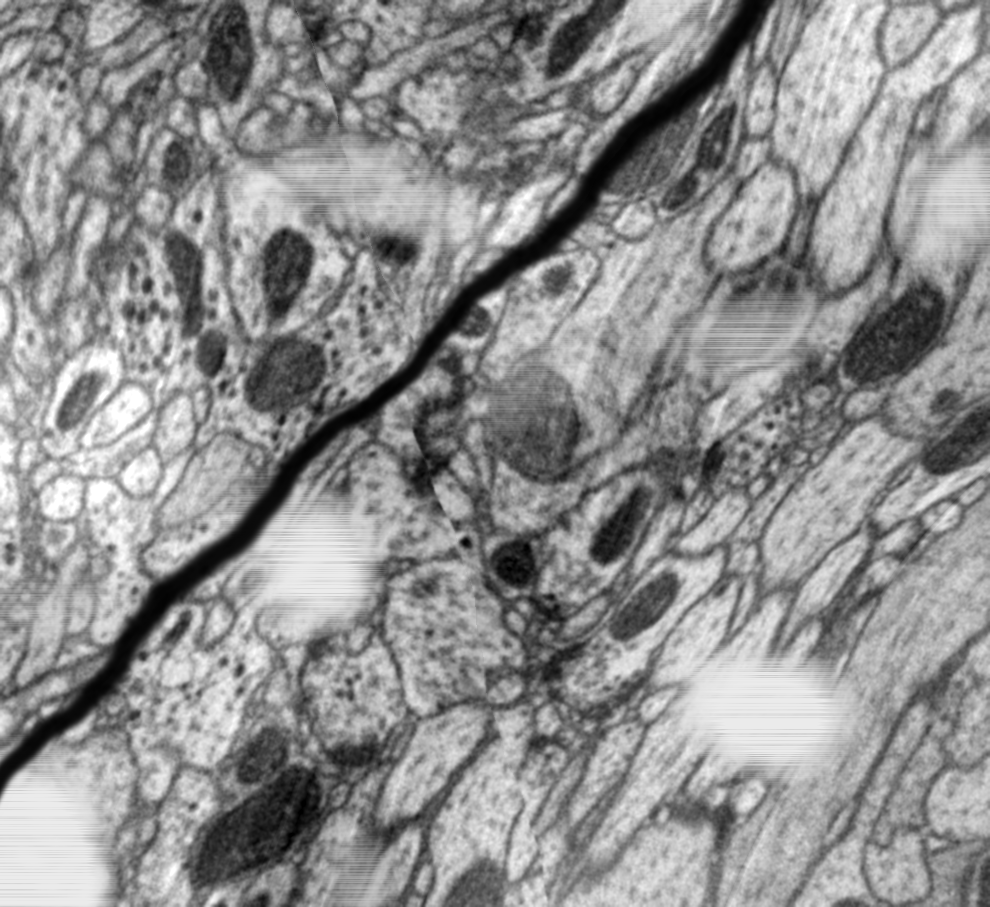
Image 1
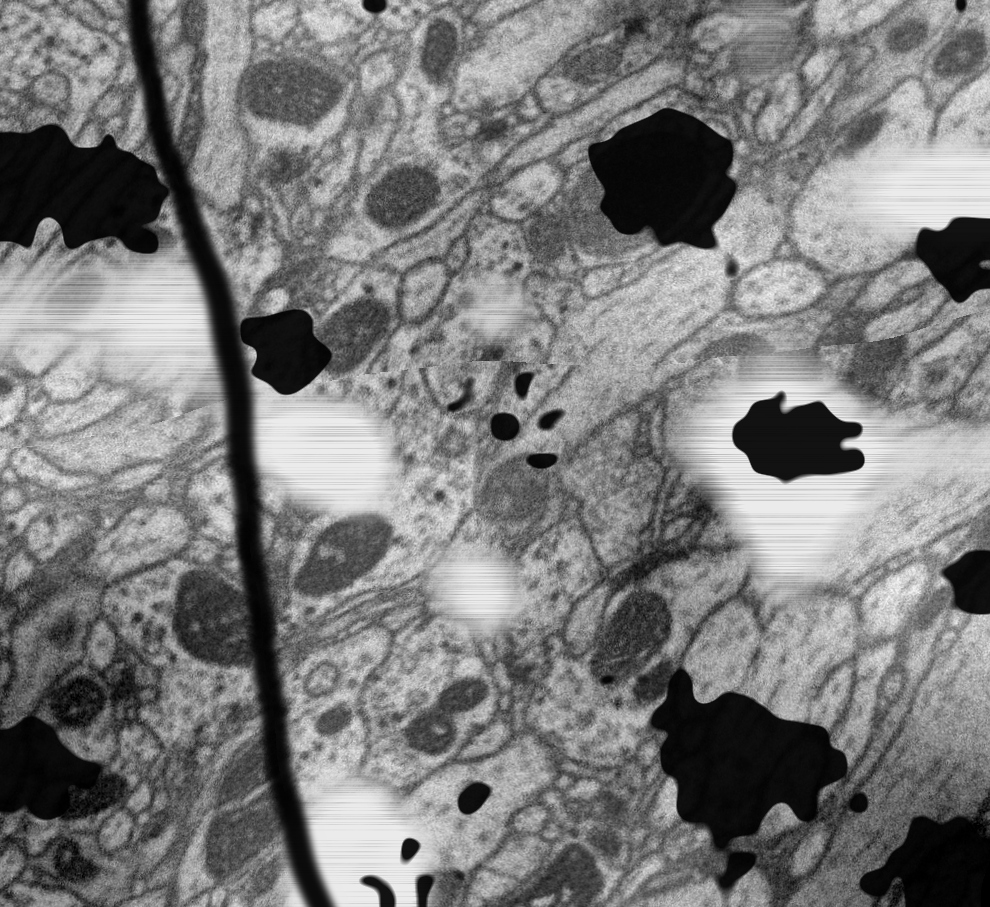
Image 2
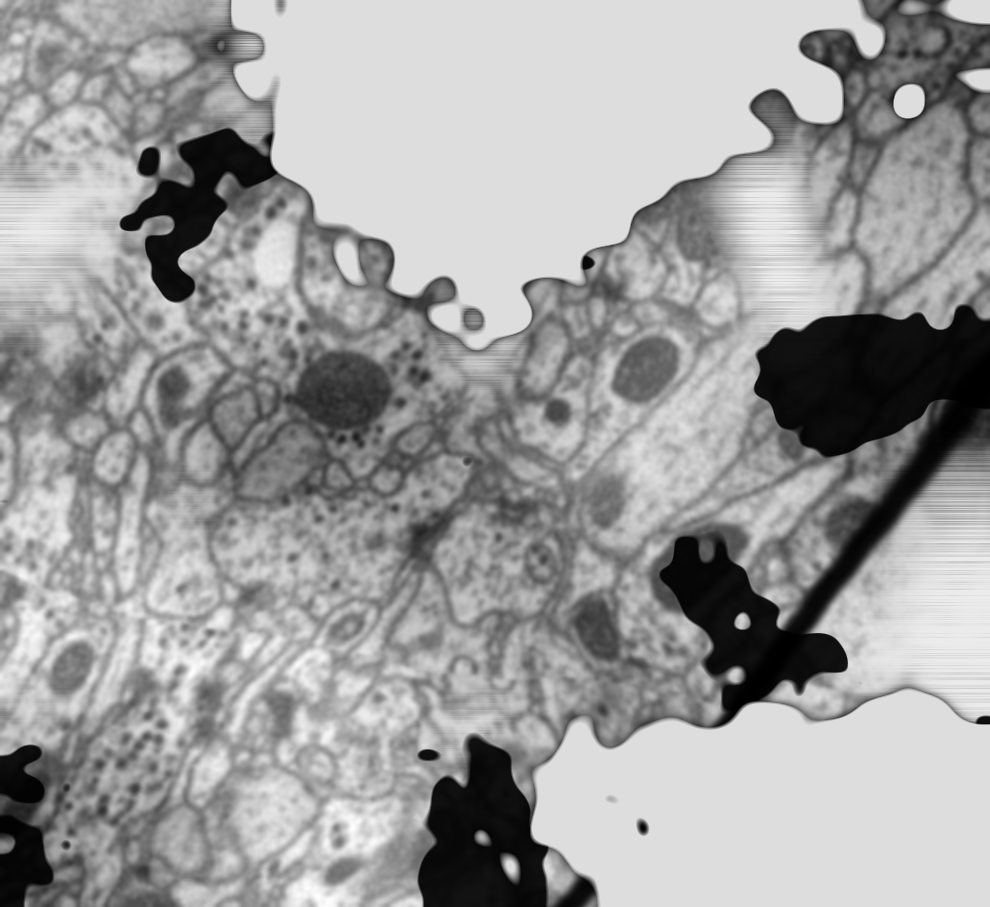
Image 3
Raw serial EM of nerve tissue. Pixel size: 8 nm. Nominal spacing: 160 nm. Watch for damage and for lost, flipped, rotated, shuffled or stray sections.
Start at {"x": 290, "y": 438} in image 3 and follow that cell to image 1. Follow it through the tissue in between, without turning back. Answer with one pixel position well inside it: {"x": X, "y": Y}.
{"x": 210, "y": 474}

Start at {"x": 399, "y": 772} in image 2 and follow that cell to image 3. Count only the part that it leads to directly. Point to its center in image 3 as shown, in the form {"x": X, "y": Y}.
{"x": 585, "y": 698}

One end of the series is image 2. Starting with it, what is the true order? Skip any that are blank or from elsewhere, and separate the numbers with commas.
2, 1, 3

